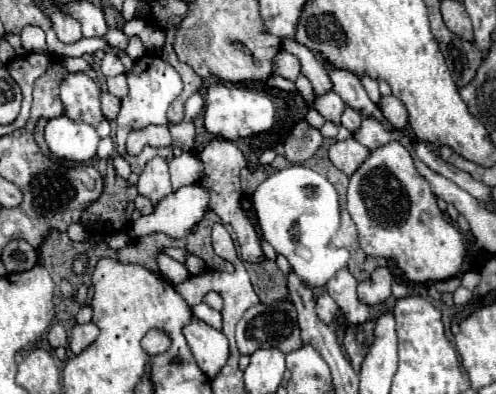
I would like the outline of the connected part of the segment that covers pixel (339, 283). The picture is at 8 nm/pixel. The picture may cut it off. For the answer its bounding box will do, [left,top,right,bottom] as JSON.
[326,268,370,324]

